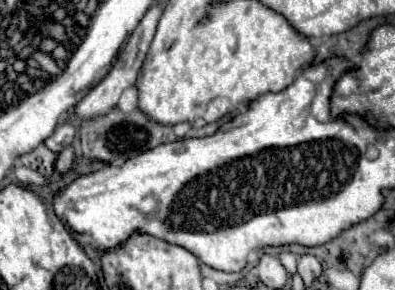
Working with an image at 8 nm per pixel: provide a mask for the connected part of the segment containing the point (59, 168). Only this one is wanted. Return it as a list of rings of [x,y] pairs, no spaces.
[[[69,145],[69,149],[63,149],[59,155],[57,155],[57,161],[55,161],[55,171],[59,175],[67,175],[75,169],[75,149],[73,145]]]

